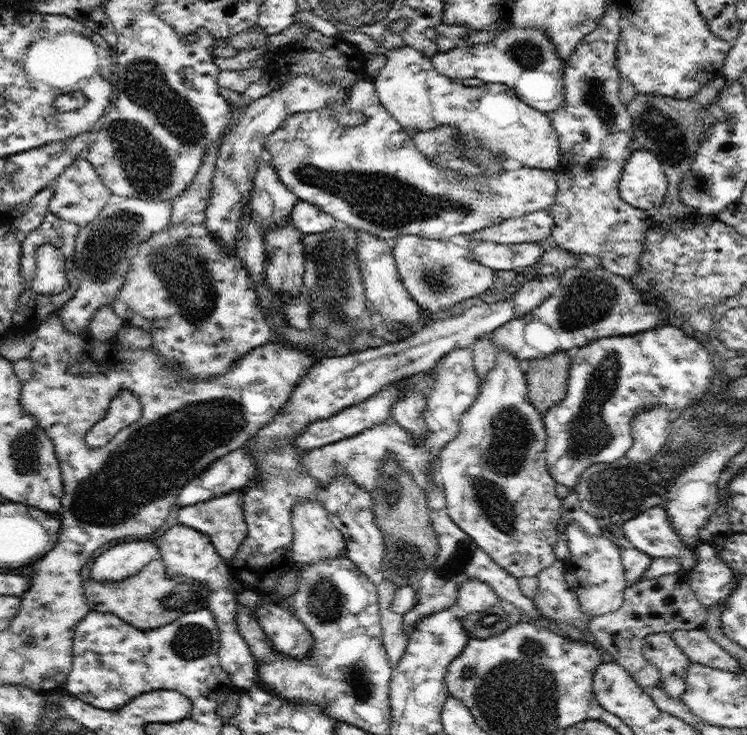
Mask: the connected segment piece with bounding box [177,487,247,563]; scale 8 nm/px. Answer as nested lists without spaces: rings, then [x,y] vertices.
[[[245,487],[240,490],[235,490],[230,494],[224,494],[218,498],[213,498],[212,500],[206,500],[190,506],[180,506],[178,512],[177,522],[206,534],[226,563],[236,554],[238,547],[246,538],[247,524],[243,519],[244,491]]]

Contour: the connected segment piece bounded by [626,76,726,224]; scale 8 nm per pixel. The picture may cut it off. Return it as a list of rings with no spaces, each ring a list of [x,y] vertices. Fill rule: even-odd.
[[[718,76],[712,82],[705,84],[693,97],[684,100],[660,96],[659,94],[642,94],[641,92],[633,96],[627,106],[627,111],[631,116],[632,138],[639,142],[646,150],[654,153],[662,163],[668,188],[664,206],[668,208],[668,214],[662,218],[660,224],[670,224],[674,220],[684,218],[686,215],[694,213],[689,206],[686,206],[679,197],[680,187],[685,175],[694,162],[699,150],[699,144],[703,140],[703,120],[700,116],[700,108],[705,104],[711,104],[718,98],[719,92],[725,85],[726,78]]]

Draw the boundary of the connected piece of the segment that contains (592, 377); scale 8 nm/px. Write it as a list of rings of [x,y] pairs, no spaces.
[[[676,327],[645,331],[592,340],[572,350],[567,396],[548,409],[543,416],[548,435],[545,457],[550,476],[556,483],[574,487],[578,477],[592,464],[612,463],[621,459],[631,447],[630,425],[640,412],[662,405],[677,413],[686,405],[708,394],[716,367],[710,359],[710,348],[704,338],[697,338]]]

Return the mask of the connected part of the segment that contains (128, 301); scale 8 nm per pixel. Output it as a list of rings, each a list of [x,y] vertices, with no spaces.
[[[172,222],[167,228],[161,232],[155,232],[152,237],[148,237],[146,241],[140,242],[138,245],[138,253],[136,257],[130,262],[130,273],[124,275],[124,285],[120,289],[120,292],[114,299],[114,313],[118,318],[125,322],[125,325],[135,326],[136,328],[143,328],[152,336],[151,347],[154,352],[157,352],[165,364],[171,364],[175,362],[180,367],[180,373],[186,377],[186,379],[192,379],[192,377],[198,377],[198,379],[208,379],[208,377],[218,377],[224,373],[228,373],[230,369],[238,362],[239,358],[246,356],[247,352],[254,350],[258,346],[268,343],[274,337],[272,335],[272,325],[266,321],[266,315],[258,308],[258,296],[256,296],[255,289],[252,288],[252,279],[250,275],[246,273],[242,260],[238,259],[236,251],[230,251],[228,247],[222,247],[218,245],[218,241],[214,240],[214,237],[210,237],[209,229],[203,224],[175,224]]]

